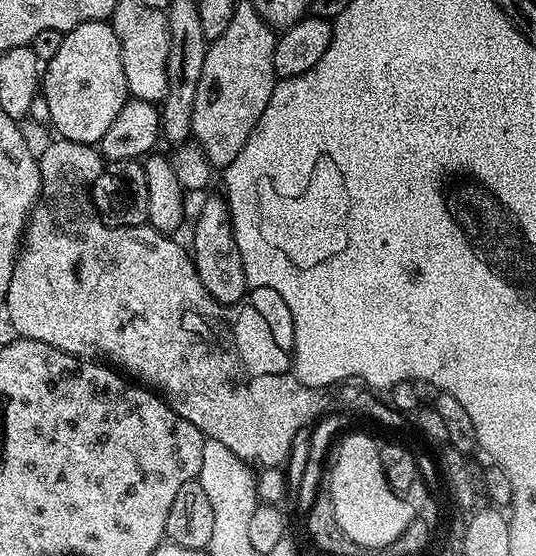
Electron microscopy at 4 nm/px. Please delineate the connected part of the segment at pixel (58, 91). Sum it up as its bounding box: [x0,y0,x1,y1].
[43,21,131,143]

